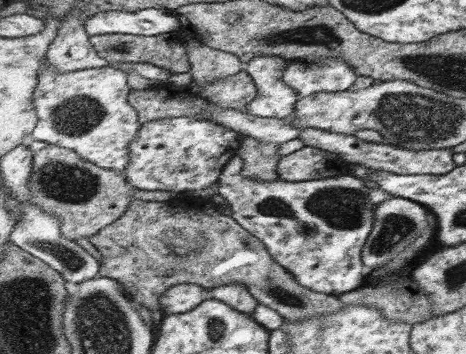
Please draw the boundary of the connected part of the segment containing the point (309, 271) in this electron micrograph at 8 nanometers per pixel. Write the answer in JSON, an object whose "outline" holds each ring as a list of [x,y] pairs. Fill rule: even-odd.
{"outline":[[[234,156],[220,176],[220,192],[232,204],[235,220],[242,227],[248,228],[251,234],[265,241],[273,259],[293,273],[299,285],[322,294],[339,296],[369,284],[372,269],[364,266],[362,249],[374,227],[376,206],[386,200],[390,201],[394,198],[392,195],[381,190],[370,179],[364,180],[349,174],[297,182],[280,179],[269,182],[241,176],[244,168],[244,158]]]}

